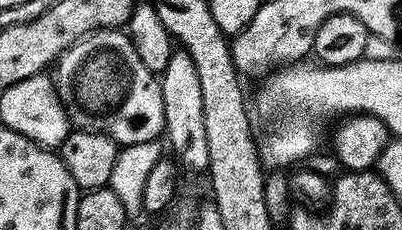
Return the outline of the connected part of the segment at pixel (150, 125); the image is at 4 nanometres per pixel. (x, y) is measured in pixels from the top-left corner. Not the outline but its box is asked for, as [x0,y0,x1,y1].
[53,29,165,147]

